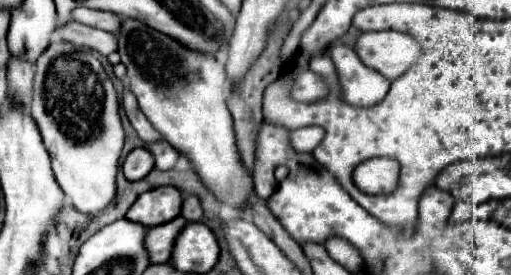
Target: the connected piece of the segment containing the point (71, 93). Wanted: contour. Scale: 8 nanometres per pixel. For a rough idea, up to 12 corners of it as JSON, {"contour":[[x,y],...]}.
{"contour":[[101,62],[35,64],[31,118],[71,206],[115,198],[125,132]]}

